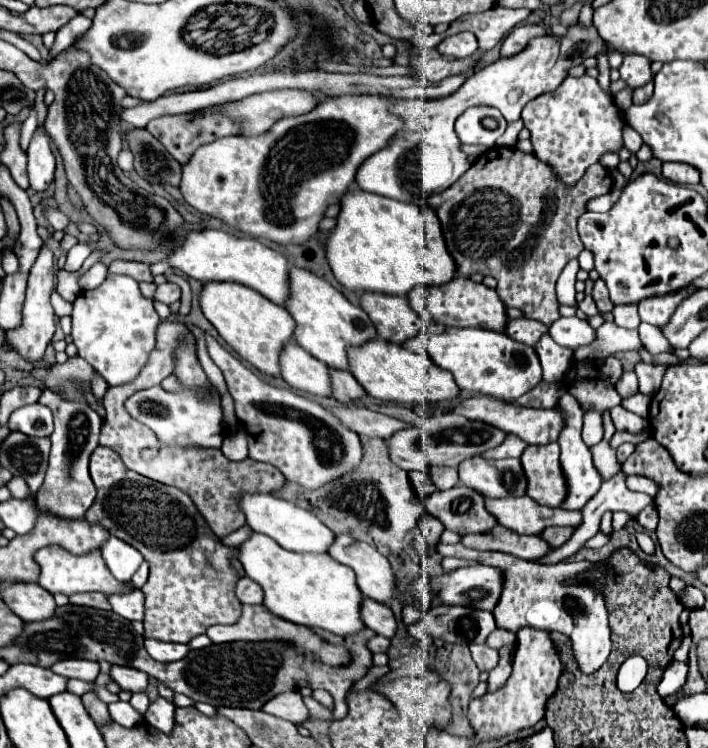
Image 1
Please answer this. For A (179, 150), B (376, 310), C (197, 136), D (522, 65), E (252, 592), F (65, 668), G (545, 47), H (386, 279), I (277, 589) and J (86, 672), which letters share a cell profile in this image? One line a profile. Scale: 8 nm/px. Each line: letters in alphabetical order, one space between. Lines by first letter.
A C
B
D G
E
F J
H
I

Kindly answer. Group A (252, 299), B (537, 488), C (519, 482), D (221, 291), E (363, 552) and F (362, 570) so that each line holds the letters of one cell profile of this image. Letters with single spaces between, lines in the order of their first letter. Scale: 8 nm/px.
A D
B
C
E F

